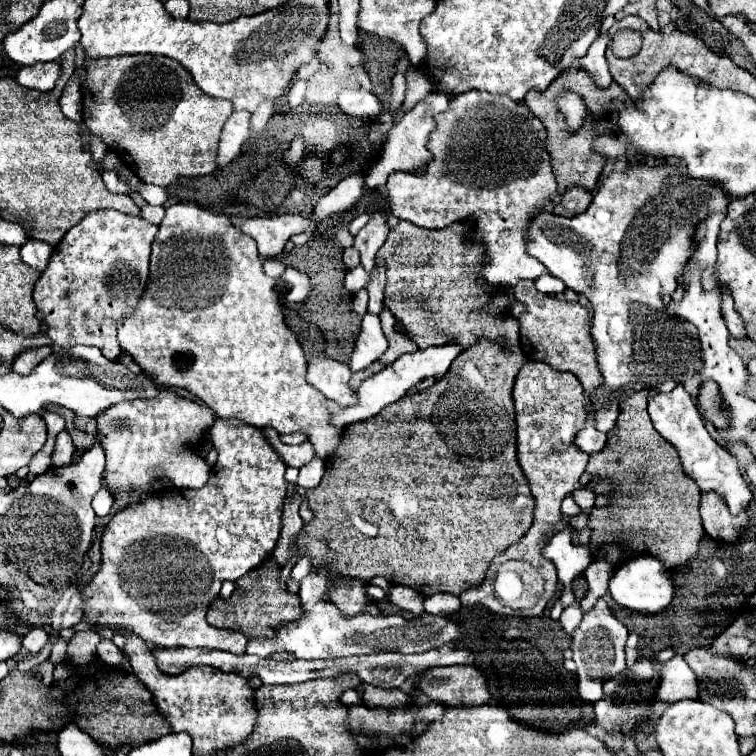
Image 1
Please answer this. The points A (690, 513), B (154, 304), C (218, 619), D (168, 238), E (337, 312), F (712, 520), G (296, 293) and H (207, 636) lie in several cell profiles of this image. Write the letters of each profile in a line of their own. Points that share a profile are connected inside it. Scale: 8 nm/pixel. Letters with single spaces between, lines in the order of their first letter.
A
B D
C
E
F
G
H

